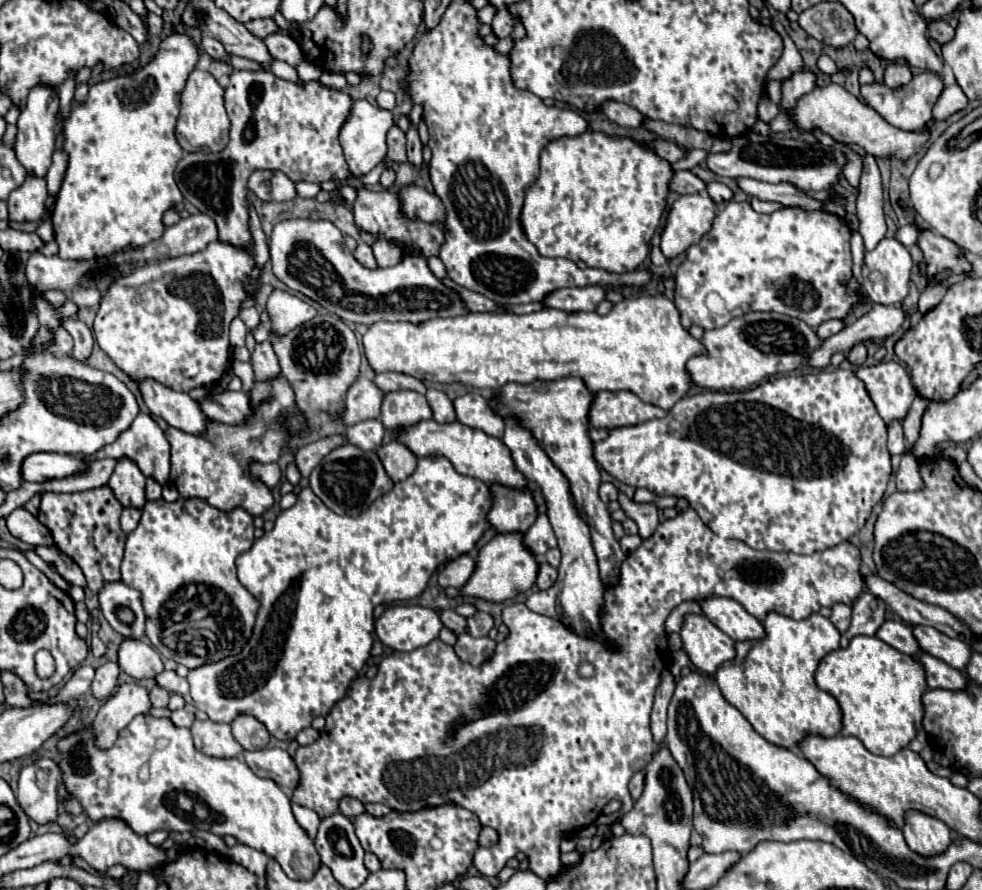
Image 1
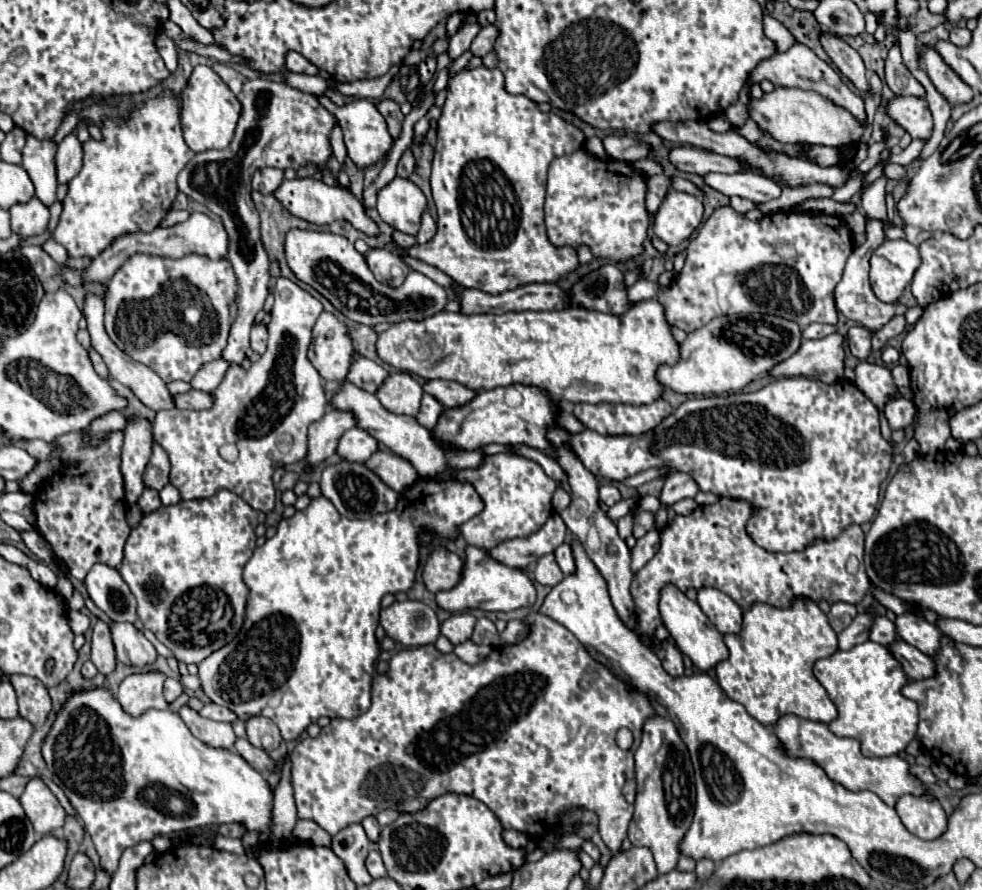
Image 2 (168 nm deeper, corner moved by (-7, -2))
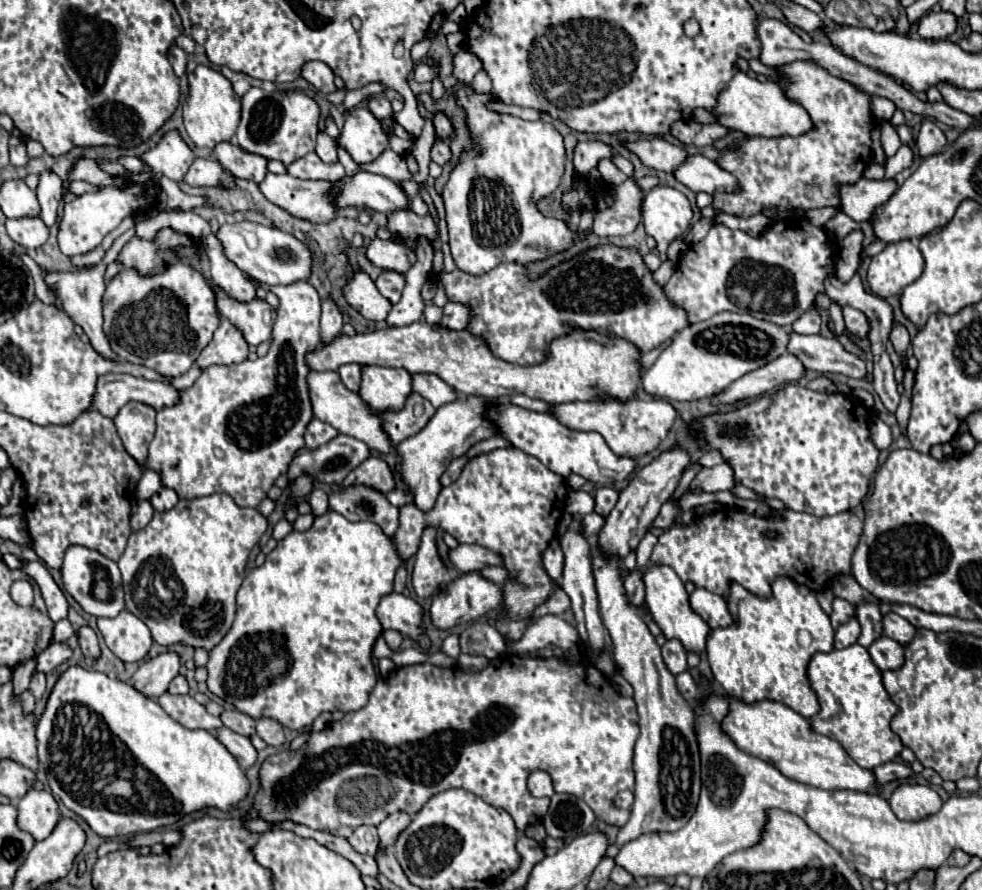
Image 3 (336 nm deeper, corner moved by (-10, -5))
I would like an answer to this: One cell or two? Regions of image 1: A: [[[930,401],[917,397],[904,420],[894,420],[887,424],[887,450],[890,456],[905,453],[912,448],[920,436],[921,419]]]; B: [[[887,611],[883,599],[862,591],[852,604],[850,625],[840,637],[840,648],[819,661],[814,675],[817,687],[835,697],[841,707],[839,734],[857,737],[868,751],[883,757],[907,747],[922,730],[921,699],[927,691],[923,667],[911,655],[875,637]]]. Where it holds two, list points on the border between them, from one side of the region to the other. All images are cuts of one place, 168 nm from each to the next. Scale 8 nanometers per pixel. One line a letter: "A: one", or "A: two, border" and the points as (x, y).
A: two, border (903, 420), (901, 423), (902, 438), (907, 448)
B: two, border (874, 636), (858, 634), (844, 648), (840, 648)

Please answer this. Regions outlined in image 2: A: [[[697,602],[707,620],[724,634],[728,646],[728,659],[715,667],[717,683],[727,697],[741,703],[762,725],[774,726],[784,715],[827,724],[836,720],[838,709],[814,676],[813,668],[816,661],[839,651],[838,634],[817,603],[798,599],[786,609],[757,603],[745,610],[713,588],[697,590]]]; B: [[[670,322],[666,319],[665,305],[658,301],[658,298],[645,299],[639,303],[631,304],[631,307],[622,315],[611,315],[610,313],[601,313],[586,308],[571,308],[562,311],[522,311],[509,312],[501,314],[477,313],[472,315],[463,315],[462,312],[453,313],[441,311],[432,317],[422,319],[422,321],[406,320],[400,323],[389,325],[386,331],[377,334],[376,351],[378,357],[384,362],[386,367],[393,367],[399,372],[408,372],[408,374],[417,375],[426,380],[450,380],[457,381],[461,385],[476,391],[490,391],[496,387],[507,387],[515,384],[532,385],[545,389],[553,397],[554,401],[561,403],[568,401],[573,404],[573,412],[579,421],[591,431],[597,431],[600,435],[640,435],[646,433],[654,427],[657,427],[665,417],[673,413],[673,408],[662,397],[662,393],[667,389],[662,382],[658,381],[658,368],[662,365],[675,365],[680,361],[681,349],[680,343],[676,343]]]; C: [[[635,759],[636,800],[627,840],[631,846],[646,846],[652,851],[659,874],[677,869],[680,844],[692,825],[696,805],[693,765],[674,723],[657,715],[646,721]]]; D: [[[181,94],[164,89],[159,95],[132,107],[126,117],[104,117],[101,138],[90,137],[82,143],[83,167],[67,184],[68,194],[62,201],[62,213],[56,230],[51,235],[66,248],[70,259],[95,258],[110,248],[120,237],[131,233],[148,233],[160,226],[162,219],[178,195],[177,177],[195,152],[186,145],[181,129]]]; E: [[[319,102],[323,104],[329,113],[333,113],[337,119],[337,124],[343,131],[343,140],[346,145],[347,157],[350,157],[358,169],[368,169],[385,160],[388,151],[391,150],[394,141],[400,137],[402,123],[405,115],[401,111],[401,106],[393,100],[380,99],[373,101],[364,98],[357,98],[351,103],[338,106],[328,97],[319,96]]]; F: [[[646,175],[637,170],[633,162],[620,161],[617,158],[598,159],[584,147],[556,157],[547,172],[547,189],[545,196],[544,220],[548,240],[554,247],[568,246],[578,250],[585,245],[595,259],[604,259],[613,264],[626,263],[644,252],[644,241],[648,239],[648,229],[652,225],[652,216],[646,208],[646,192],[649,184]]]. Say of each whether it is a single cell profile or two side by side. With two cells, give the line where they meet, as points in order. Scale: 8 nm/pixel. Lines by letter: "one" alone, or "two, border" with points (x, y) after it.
A: two, border (744, 609), (741, 630), (724, 635)
B: two, border (660, 398), (646, 404), (602, 401), (593, 403), (578, 402), (574, 405)
C: one
D: one
E: two, border (376, 101), (377, 109), (385, 120), (387, 131), (394, 140)
F: one

